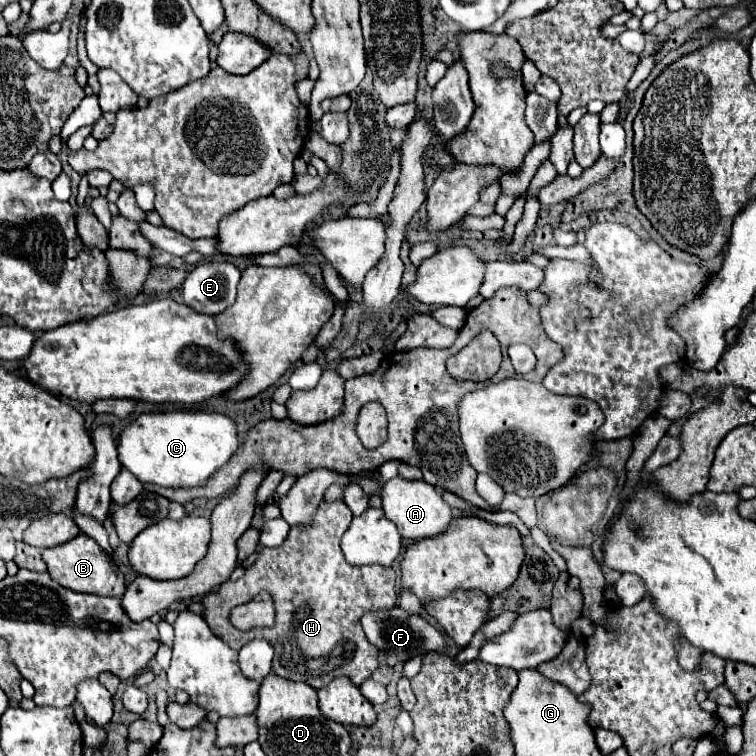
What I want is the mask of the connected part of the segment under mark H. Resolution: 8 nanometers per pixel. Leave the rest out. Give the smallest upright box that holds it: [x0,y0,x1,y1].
[201,502,395,690]

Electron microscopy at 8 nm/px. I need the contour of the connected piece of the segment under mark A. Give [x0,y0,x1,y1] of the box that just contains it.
[379,478,455,540]

